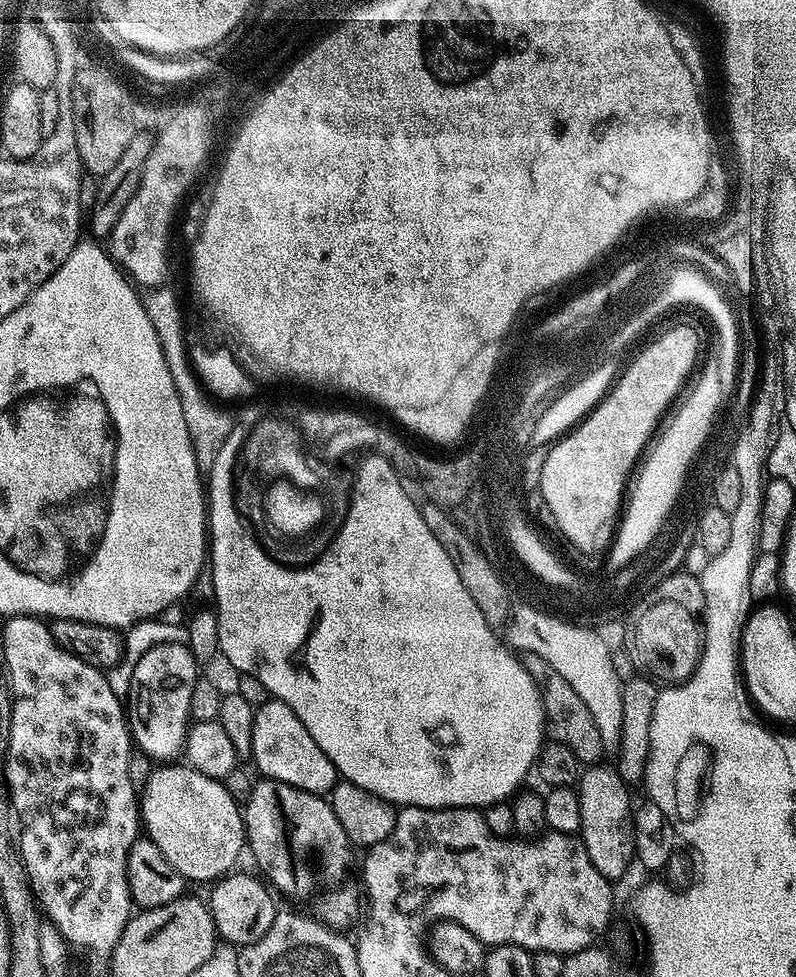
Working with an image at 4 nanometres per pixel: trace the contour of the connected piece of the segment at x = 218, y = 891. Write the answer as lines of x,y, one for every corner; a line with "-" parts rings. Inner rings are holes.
232,870
227,875
221,876
211,885
212,893
206,896
217,937
228,946
258,942
258,938
262,938
262,934
270,930
278,911
277,897
273,889
259,875
251,876
248,872
238,871

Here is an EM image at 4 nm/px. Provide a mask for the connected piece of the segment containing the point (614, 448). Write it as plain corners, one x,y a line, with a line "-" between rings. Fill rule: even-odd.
681,323
681,330
675,331
669,327
664,333
648,341
644,349
637,351
638,359
632,364
632,372
620,380
620,388
612,392
612,400
572,436
572,440
564,440
556,452
546,462
540,473
540,493
550,510
554,514
554,522
560,528
559,535
569,540
574,547
586,555
595,552
603,553
611,545
614,533
618,527
618,517
622,512
622,501
626,496
626,485
630,480
630,473
637,467
638,461
648,443
657,431
656,423
664,411
673,407
674,401
681,395
688,375
696,364
696,355
702,347
702,336
687,323

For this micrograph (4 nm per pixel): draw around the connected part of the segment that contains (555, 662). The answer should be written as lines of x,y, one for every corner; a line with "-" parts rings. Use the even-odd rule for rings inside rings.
510,612
506,620
507,626
507,643
513,649
521,650
523,653
538,654
538,658
542,658
555,672
562,674
562,678
566,678
566,682
570,682
570,686
574,686
574,694
578,694
578,698
582,698
582,702
586,702
586,710
590,710
590,714
594,714
594,723
598,725
598,730
602,734
602,742
606,746
616,746
619,742
622,683
614,672
614,665
611,661
612,648
599,636
600,632
591,628
579,628
576,625
563,627
558,620
550,620
543,614
524,614
524,612

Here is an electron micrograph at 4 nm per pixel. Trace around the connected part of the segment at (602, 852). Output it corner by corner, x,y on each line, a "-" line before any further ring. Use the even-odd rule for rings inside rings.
588,766
580,773
578,791
582,802
582,826
578,833
580,841
586,846
586,854
590,854
590,862
594,862
594,870
606,879
619,882
634,864
636,843
632,833
634,803
630,786
619,776
615,767

